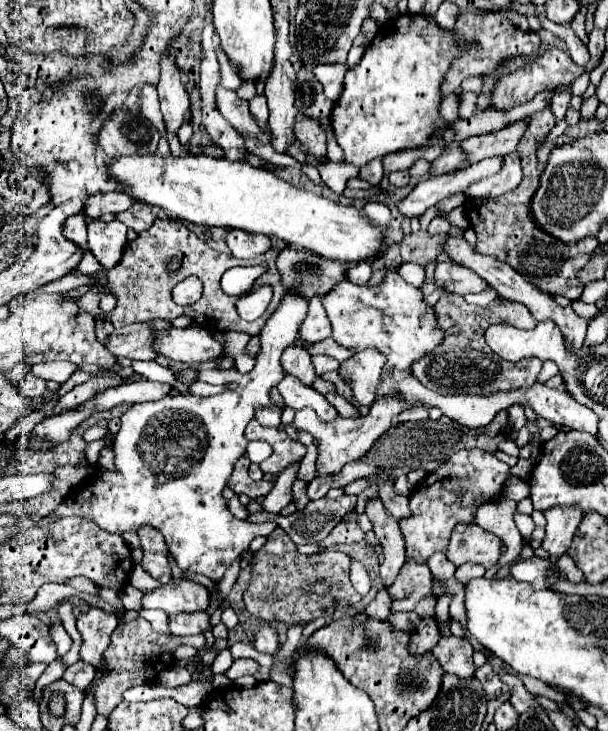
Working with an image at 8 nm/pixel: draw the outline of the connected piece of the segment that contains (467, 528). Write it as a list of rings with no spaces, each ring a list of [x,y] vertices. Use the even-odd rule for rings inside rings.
[[[458,523],[448,545],[448,559],[458,567],[464,563],[480,563],[486,569],[498,563],[502,555],[502,539],[484,531],[474,523]]]

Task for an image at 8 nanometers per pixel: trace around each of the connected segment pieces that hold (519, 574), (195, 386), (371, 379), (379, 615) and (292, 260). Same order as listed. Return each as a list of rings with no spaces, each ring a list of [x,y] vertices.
[[[526,559],[518,565],[512,567],[512,577],[518,581],[526,581],[526,583],[534,583],[538,577],[548,577],[548,571],[552,569],[552,565],[548,563],[548,559]]]
[[[197,381],[190,384],[188,390],[189,395],[199,395],[199,396],[211,396],[216,395],[227,390],[225,385],[211,385],[205,382]]]
[[[372,347],[356,353],[354,357],[350,357],[348,361],[342,363],[344,369],[340,369],[340,371],[342,371],[346,383],[354,389],[354,397],[358,403],[370,405],[374,401],[376,379],[380,379],[380,371],[382,371],[384,363],[386,363],[384,355]]]
[[[380,589],[376,599],[366,607],[366,615],[372,619],[380,619],[384,621],[390,613],[390,595],[386,593],[386,589]]]
[[[298,247],[282,249],[276,267],[284,279],[284,287],[304,291],[308,299],[312,299],[312,295],[326,295],[336,283],[340,283],[340,279],[344,279],[346,271],[344,263],[322,259],[320,255],[300,251]]]

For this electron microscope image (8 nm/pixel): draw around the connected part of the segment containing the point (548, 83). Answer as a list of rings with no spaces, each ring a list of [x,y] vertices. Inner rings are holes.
[[[548,49],[546,53],[538,55],[536,59],[532,59],[530,63],[526,63],[522,69],[516,69],[514,73],[508,73],[508,75],[502,75],[492,91],[492,97],[490,97],[490,107],[492,109],[498,109],[498,111],[506,111],[506,109],[512,109],[520,103],[526,103],[526,101],[532,101],[540,91],[552,91],[554,87],[562,85],[562,83],[572,83],[574,79],[578,79],[580,75],[584,73],[582,67],[578,67],[570,55],[566,55],[562,49]]]

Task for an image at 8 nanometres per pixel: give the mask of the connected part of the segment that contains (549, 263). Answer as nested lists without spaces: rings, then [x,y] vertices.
[[[540,111],[528,117],[528,127],[516,147],[522,159],[522,183],[500,197],[488,197],[488,199],[472,199],[468,197],[464,203],[466,217],[470,221],[470,227],[476,231],[476,249],[484,251],[484,255],[492,255],[508,265],[512,265],[524,279],[532,279],[536,287],[542,291],[552,291],[552,295],[564,295],[568,299],[580,299],[582,287],[576,279],[576,273],[590,261],[586,255],[568,255],[568,245],[560,243],[552,235],[544,233],[542,229],[536,229],[536,223],[530,215],[530,199],[540,183],[540,173],[536,169],[536,149],[544,141],[544,137],[550,133],[550,129],[556,125],[552,111]]]

